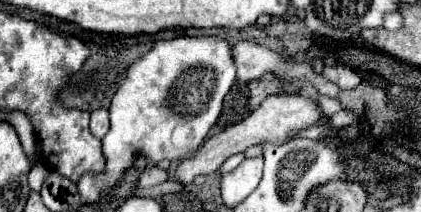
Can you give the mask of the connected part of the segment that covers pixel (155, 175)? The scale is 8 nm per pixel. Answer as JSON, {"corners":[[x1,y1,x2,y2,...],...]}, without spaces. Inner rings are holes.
{"corners":[[147,166,145,172,139,174,139,182,145,182,145,184,139,184,139,186,145,186,145,188,157,186,157,184,165,182,167,178,169,178,169,176,167,176,165,170,161,170,161,168,157,168,157,166]]}

